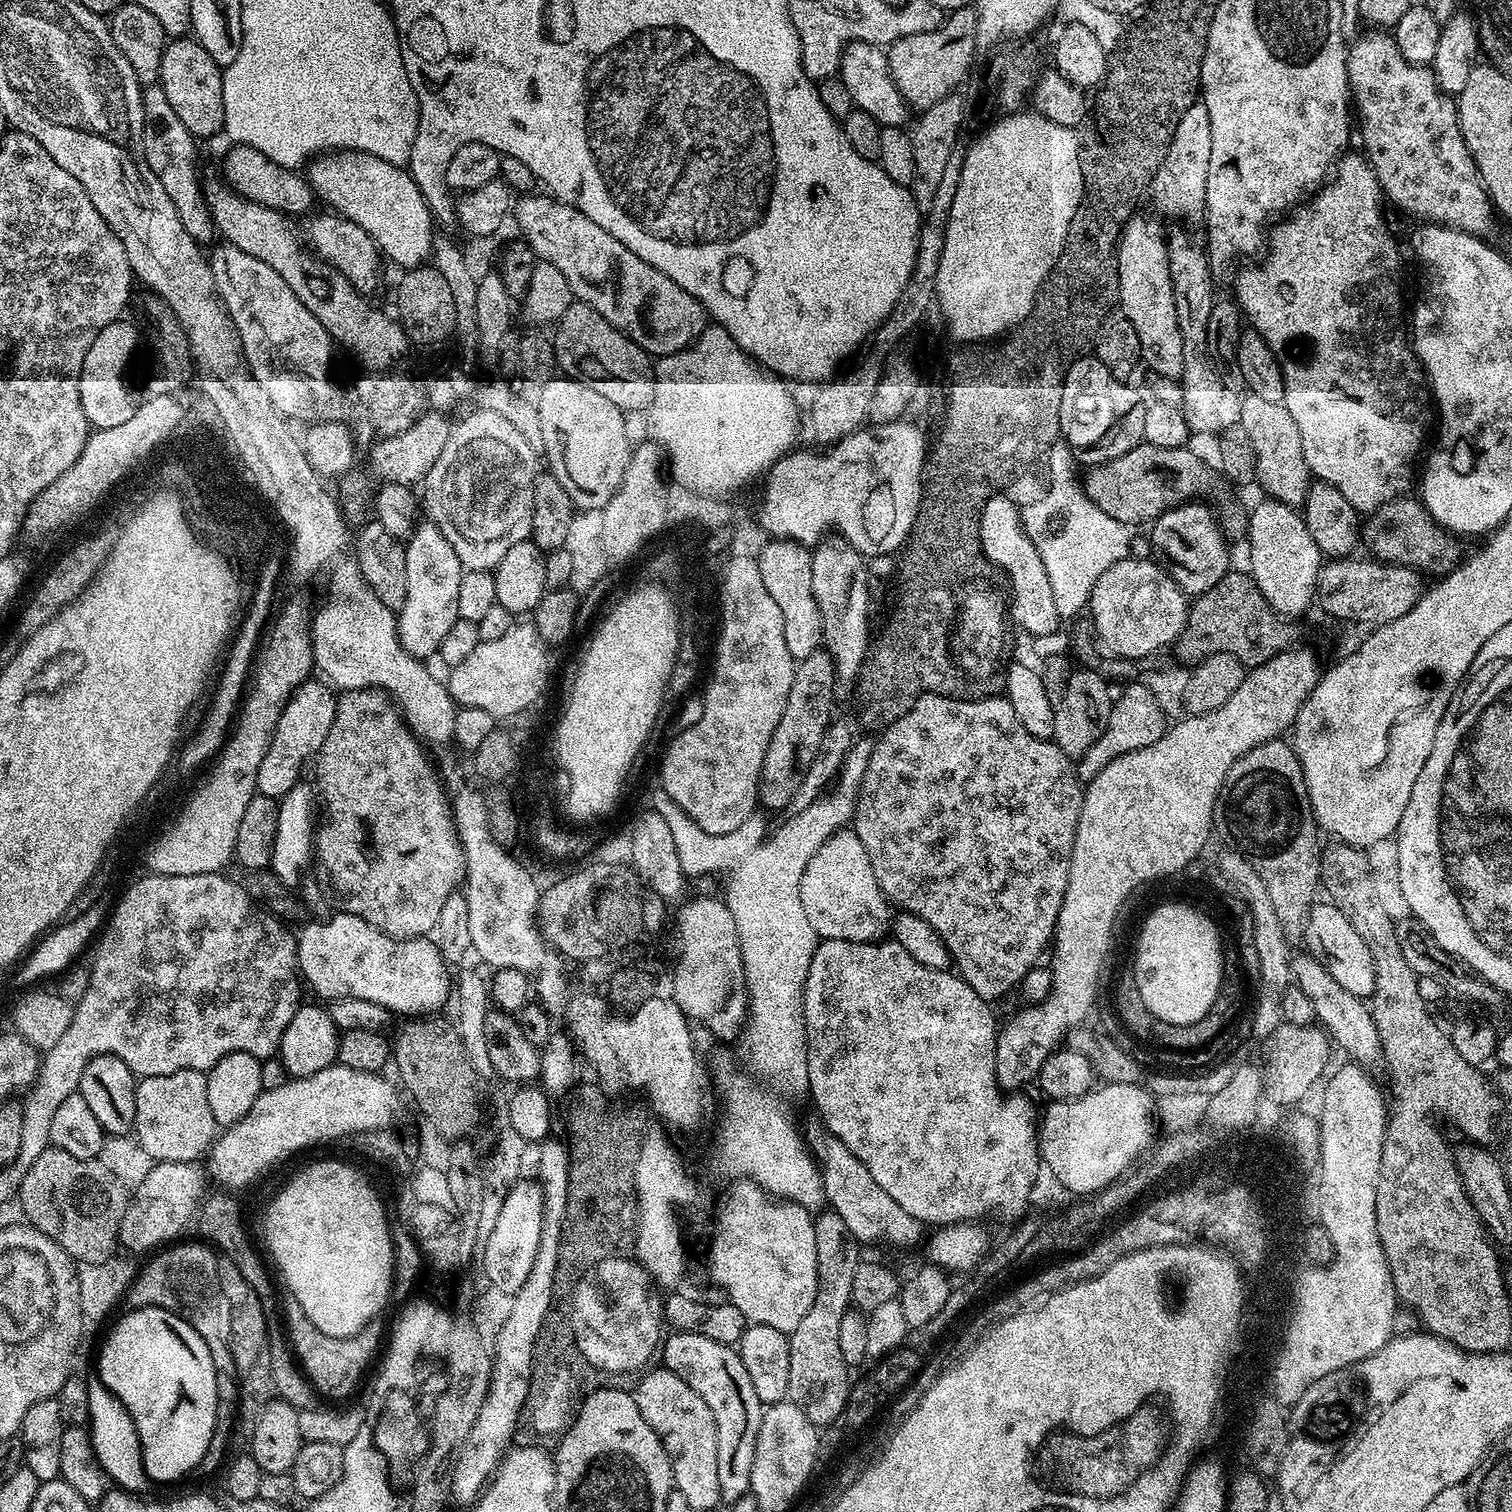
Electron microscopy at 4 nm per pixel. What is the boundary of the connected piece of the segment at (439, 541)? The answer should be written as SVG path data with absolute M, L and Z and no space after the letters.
M431 522L417 525L407 541L404 553L408 597L398 609L396 628L400 631L400 645L414 657L435 657L442 646L442 638L446 638L450 626L454 626L454 622L460 619L458 586L462 586L466 569L460 565L458 554L454 554L454 546L446 542L438 526Z

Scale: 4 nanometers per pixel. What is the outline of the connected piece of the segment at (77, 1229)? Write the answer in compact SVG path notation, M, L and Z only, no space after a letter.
M49 1146L42 1154L38 1154L38 1158L34 1158L34 1166L26 1170L20 1183L18 1205L20 1204L21 1210L24 1211L23 1219L54 1242L58 1242L58 1246L62 1246L62 1250L66 1250L66 1254L72 1257L73 1261L84 1266L106 1263L109 1253L113 1250L114 1228L118 1228L118 1225L112 1224L110 1220L102 1220L102 1216L98 1218L94 1214L96 1210L92 1210L96 1206L86 1204L84 1196L86 1188L74 1188L74 1154L66 1154L66 1150Z

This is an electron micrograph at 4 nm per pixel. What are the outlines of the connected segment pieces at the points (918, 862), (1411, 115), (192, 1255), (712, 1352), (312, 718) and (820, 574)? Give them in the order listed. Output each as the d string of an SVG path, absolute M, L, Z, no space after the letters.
M933 692L922 694L912 709L898 722L879 733L876 745L868 752L868 765L860 779L860 794L856 798L854 830L870 854L874 878L889 905L926 921L940 935L948 947L954 968L983 1000L996 1002L999 996L1015 989L1030 969L1041 963L1040 955L1053 943L1058 910L1066 894L1070 858L1078 830L1080 807L1084 801L1081 781L1076 775L1073 761L1052 740L1034 738L1022 726L1014 706L1007 698L991 700L956 700L952 696L939 696Z
M1368 30L1365 36L1351 41L1348 53L1348 87L1354 101L1354 112L1360 115L1363 151L1376 173L1381 193L1408 216L1417 216L1432 226L1456 228L1471 236L1492 238L1498 213L1480 178L1474 158L1462 138L1458 104L1449 93L1440 90L1431 67L1412 64L1398 50L1395 35L1384 30Z
M173 1243L171 1246L157 1251L153 1255L157 1256L148 1265L144 1264L139 1269L135 1279L127 1287L126 1301L128 1300L127 1307L129 1309L165 1308L175 1312L183 1320L192 1322L197 1319L195 1316L198 1316L198 1310L192 1304L192 1296L196 1296L196 1292L216 1292L218 1280L216 1261L218 1256L207 1243L180 1243Z
M669 1331L662 1340L663 1367L669 1368L714 1414L714 1426L718 1430L718 1490L720 1499L731 1506L734 1501L749 1495L750 1466L754 1466L754 1446L758 1446L758 1429L762 1427L765 1405L758 1398L742 1366L742 1358L735 1347L714 1342L714 1338L702 1338L702 1334L686 1334Z
M309 678L296 687L296 692L282 710L282 718L278 718L278 726L266 750L266 758L262 758L262 766L258 766L256 791L261 796L285 796L301 779L300 771L303 770L304 763L307 760L309 763L315 757L322 742L326 742L326 734L330 734L330 722L334 722L337 697L332 696L333 689L323 679L316 679Z
M839 534L831 535L825 535L811 549L810 582L814 590L814 598L818 602L818 610L822 614L822 626L824 627L822 644L831 653L832 661L836 666L836 687L844 690L844 688L851 689L855 685L870 643L870 632L868 636L868 568L864 565L867 564L865 557L860 555L860 551L849 540L845 540Z

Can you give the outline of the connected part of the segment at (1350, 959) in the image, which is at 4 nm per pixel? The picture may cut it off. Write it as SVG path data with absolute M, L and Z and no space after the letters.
M1331 902L1313 903L1308 911L1308 924L1304 927L1304 944L1307 955L1313 956L1331 974L1334 982L1342 986L1342 990L1350 990L1350 994L1361 998L1371 997L1374 990L1374 962L1370 958L1370 950L1366 950L1366 942L1358 938L1354 926L1346 922L1346 914L1338 910Z

